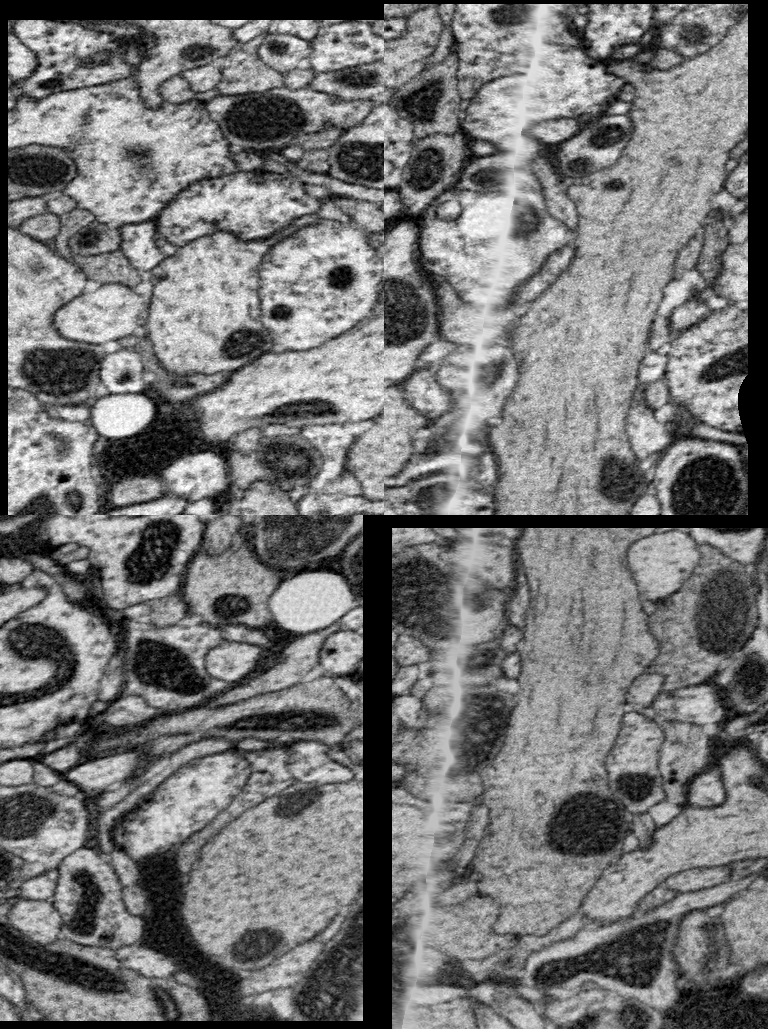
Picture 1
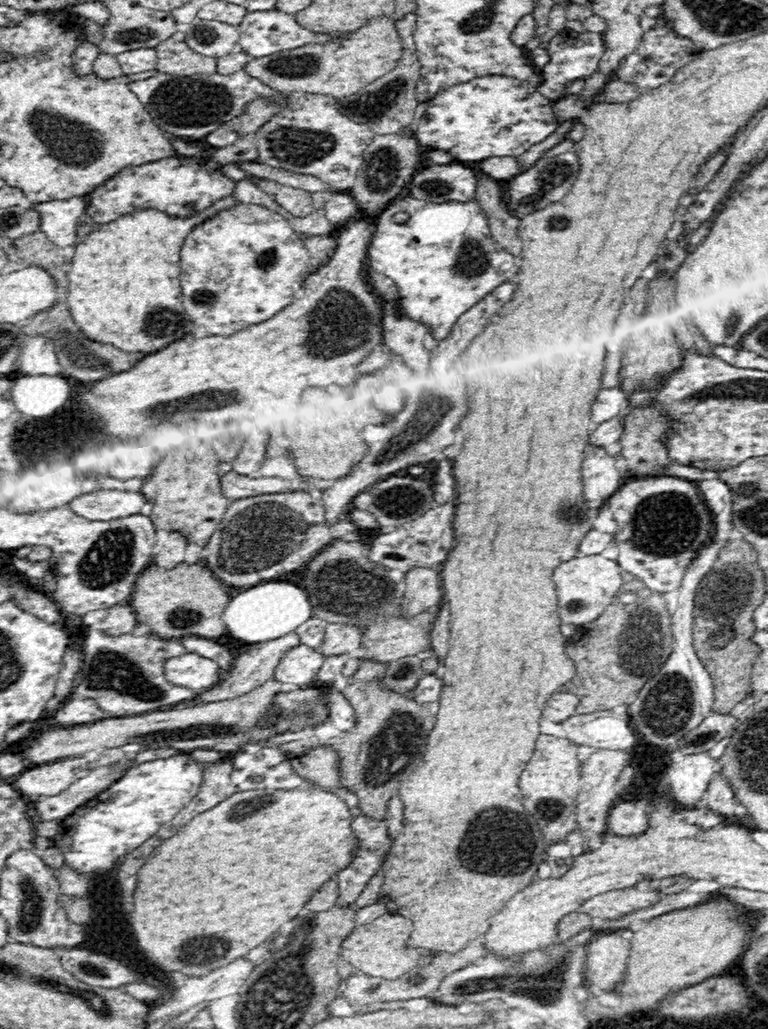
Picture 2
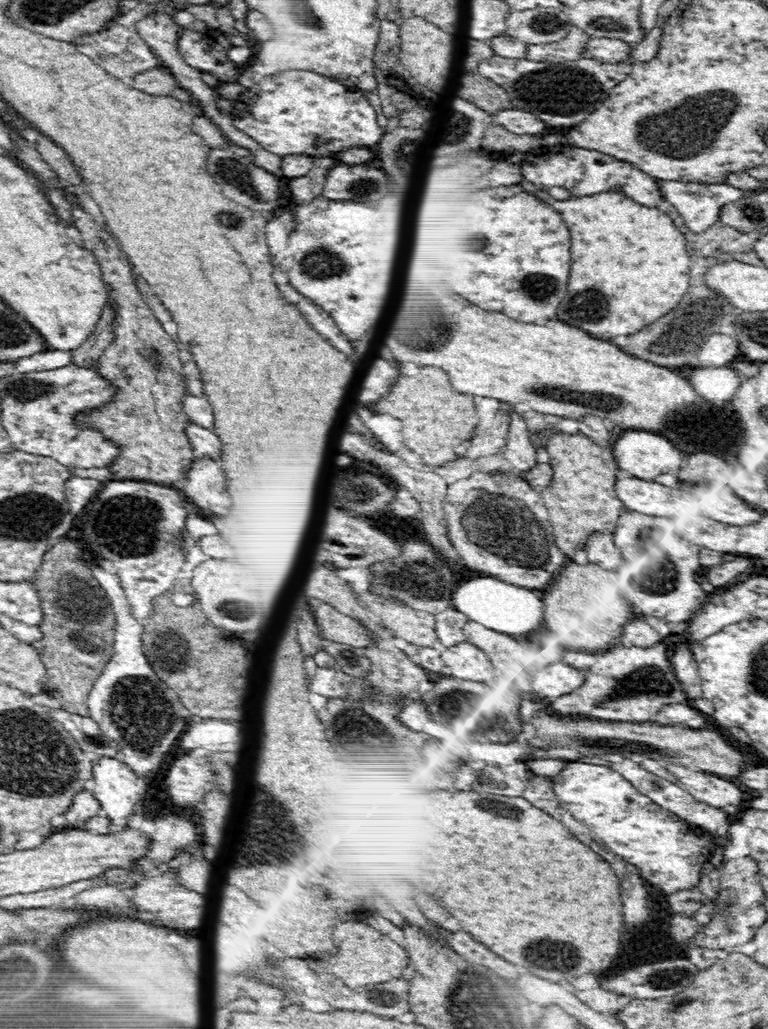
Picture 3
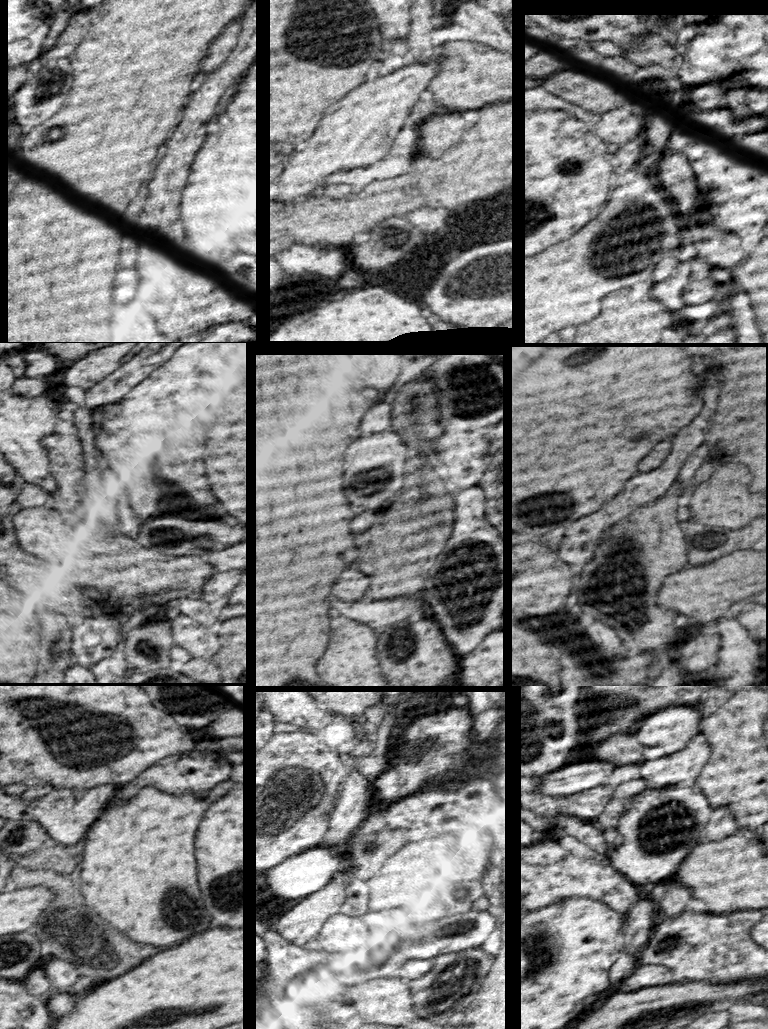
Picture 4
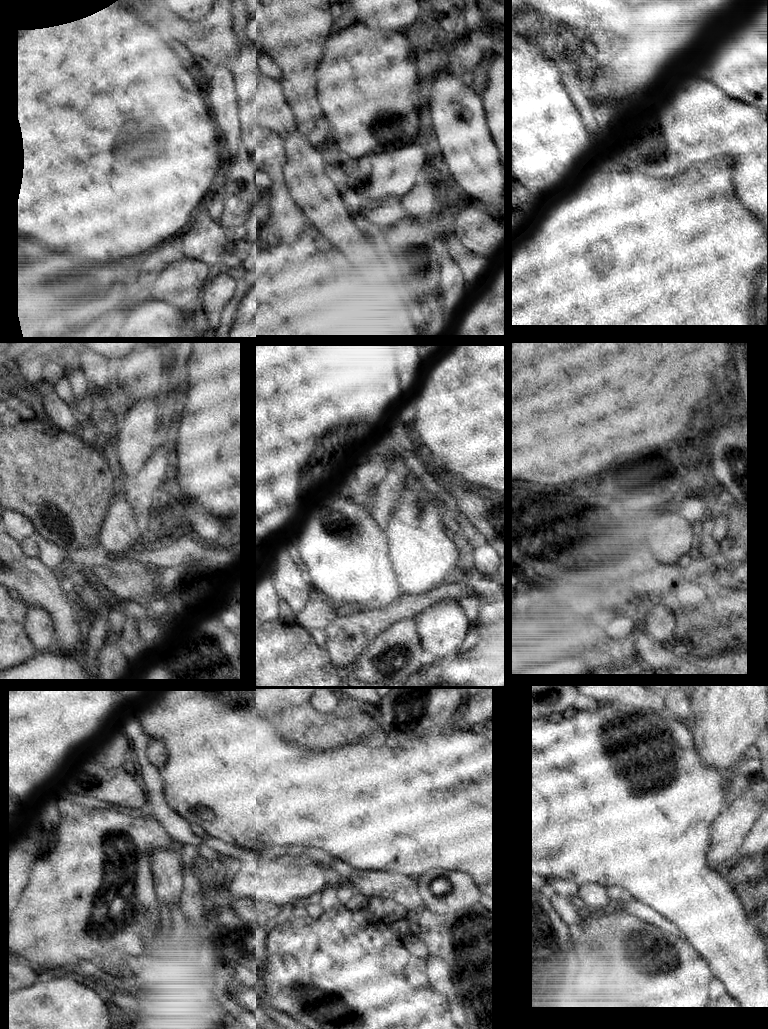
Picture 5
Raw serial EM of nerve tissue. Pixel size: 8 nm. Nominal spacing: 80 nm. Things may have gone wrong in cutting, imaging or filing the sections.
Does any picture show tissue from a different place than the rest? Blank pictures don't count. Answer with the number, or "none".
5

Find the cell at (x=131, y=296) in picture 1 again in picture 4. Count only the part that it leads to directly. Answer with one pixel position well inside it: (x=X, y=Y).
(x=7, y=915)

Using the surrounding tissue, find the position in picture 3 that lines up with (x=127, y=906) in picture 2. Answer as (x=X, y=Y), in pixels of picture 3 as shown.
(x=633, y=913)

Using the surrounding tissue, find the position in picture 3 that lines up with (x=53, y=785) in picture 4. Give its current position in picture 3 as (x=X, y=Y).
(x=713, y=172)

